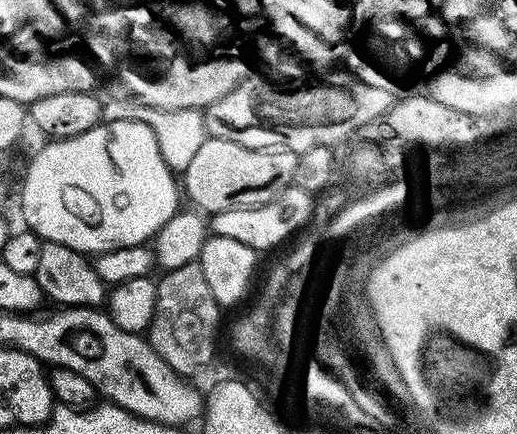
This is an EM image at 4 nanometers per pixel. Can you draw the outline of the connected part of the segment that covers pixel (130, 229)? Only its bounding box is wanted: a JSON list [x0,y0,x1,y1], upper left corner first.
[22,118,180,254]

